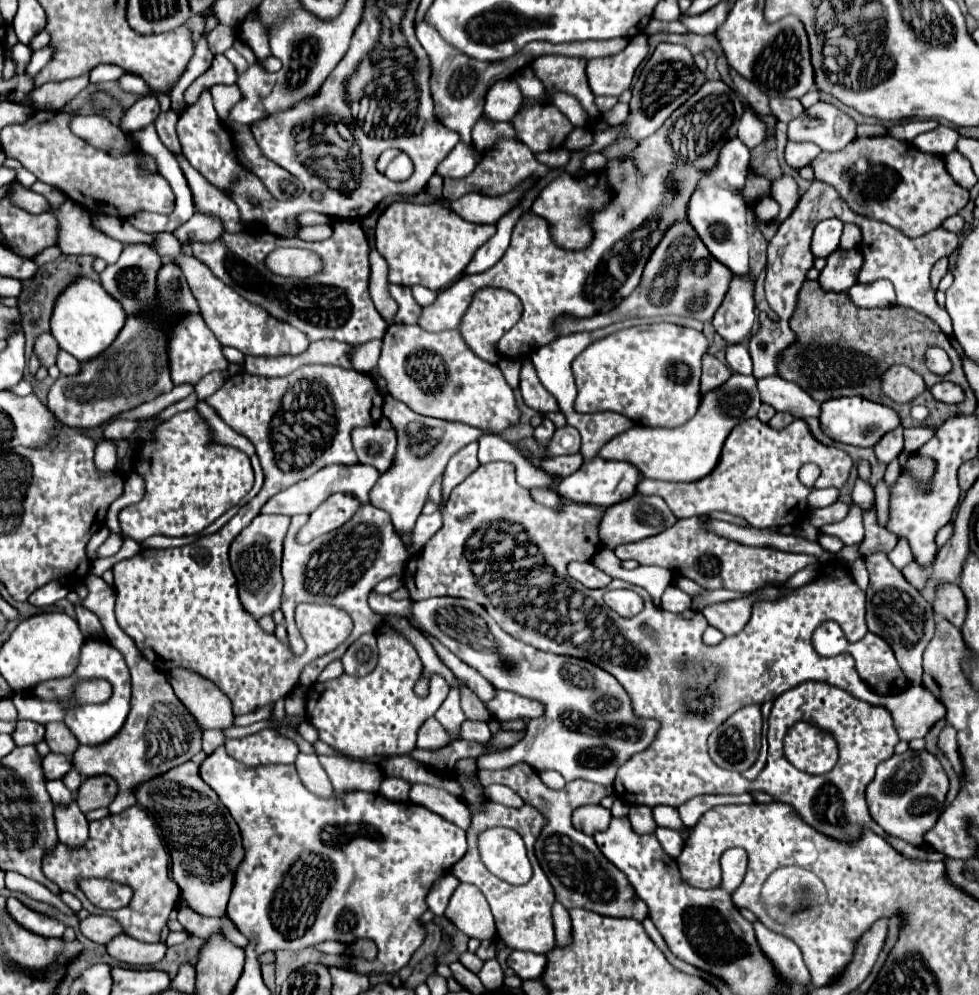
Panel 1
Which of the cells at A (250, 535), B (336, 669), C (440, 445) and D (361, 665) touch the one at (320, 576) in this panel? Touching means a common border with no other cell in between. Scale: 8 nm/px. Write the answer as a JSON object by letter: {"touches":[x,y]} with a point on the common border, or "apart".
{"A":{"touches":[281,561]},"B":{"touches":[326,666]},"C":{"touches":[387,514]},"D":{"touches":[351,644]}}

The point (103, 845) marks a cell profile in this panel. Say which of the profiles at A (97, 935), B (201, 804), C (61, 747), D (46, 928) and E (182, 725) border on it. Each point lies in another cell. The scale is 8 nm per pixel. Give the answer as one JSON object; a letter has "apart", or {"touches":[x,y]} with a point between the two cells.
{"A":{"touches":[111,918]},"B":{"touches":[165,844]},"C":"apart","D":"apart","E":{"touches":[124,810]}}

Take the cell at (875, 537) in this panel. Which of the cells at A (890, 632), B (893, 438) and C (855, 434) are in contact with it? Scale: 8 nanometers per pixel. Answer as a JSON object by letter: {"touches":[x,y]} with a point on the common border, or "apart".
{"A":{"touches":[876,553]},"B":"apart","C":"apart"}

